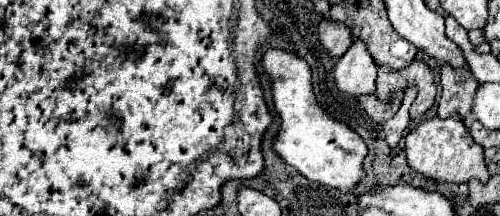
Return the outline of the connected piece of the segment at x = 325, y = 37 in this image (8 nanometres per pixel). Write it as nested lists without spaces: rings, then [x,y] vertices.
[[[323,18],[319,24],[319,38],[321,44],[325,46],[325,50],[333,56],[333,58],[341,58],[345,50],[349,50],[353,36],[349,32],[349,28],[345,28],[345,24]]]

